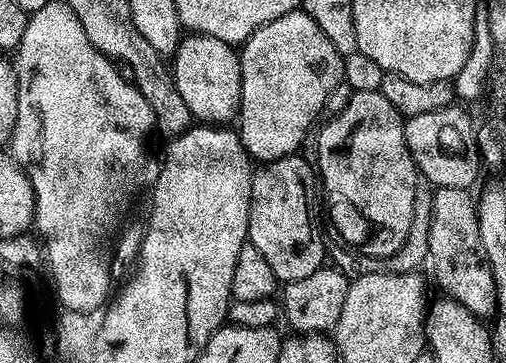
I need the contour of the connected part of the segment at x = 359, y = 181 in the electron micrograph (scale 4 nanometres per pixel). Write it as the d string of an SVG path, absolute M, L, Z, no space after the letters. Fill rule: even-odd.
M381 91L354 92L343 106L343 110L335 117L326 119L320 125L317 136L317 160L315 168L319 173L319 184L325 187L329 195L329 220L337 227L342 236L344 247L352 250L358 257L384 258L395 254L405 244L407 234L411 230L411 222L415 214L415 194L419 187L419 173L409 153L405 141L405 120L383 98Z

